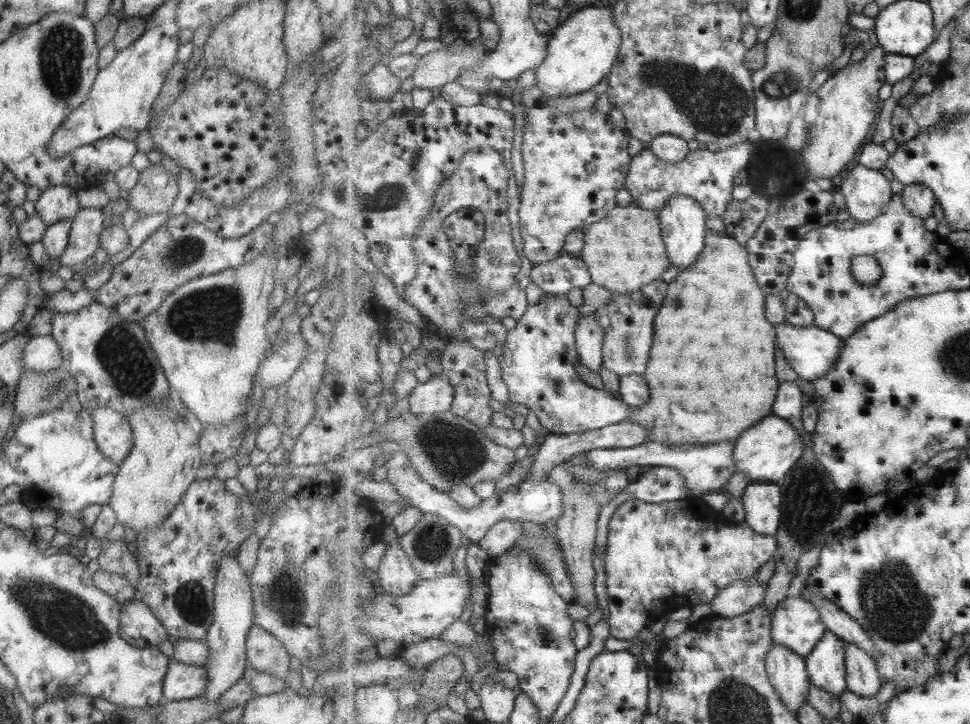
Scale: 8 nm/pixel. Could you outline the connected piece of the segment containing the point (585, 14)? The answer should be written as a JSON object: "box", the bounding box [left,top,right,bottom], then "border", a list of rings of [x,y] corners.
{"box":[535,7,621,99],"border":[[[587,7],[577,11],[553,32],[549,54],[535,70],[536,86],[543,97],[553,99],[588,92],[601,80],[609,77],[619,57],[621,44],[621,29],[617,27],[611,8]]]}

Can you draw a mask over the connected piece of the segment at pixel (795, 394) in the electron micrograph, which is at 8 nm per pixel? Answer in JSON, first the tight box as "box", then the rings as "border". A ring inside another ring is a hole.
{"box":[773,382,807,434],"border":[[[782,382],[773,409],[775,415],[788,420],[801,434],[806,430],[802,417],[803,399],[807,399],[807,396],[801,392],[797,383]]]}

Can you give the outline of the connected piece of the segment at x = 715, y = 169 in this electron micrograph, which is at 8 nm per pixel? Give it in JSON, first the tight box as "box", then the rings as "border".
{"box":[626,137,755,216],"border":[[[754,137],[720,149],[720,152],[713,153],[707,149],[691,151],[687,159],[677,164],[661,161],[651,148],[643,149],[632,158],[631,170],[626,175],[626,189],[632,194],[634,204],[644,209],[660,212],[669,197],[684,194],[698,200],[708,216],[723,216],[735,199],[733,178],[745,169],[755,152]]]}

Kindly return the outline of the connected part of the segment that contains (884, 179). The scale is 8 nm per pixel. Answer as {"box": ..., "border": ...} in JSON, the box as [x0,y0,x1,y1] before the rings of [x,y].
{"box":[841,164,894,224],"border":[[[860,164],[847,172],[841,191],[846,196],[845,210],[863,224],[876,219],[894,195],[892,181],[882,170]]]}

